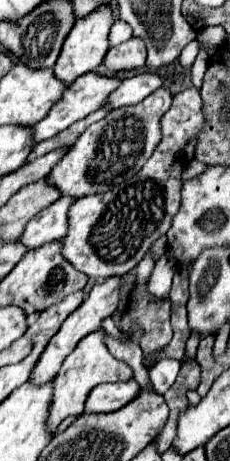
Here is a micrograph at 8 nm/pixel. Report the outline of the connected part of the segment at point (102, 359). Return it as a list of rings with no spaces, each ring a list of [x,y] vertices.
[[[97,329],[93,333],[89,333],[87,337],[83,337],[77,347],[69,353],[69,357],[63,361],[57,377],[55,377],[55,391],[53,391],[53,405],[51,405],[51,413],[49,413],[49,429],[51,433],[57,431],[57,425],[67,417],[67,415],[81,415],[83,413],[83,403],[89,395],[89,391],[95,385],[101,383],[109,383],[109,381],[127,381],[133,377],[133,369],[115,359],[107,345],[105,345],[105,337],[107,333],[103,329]]]

